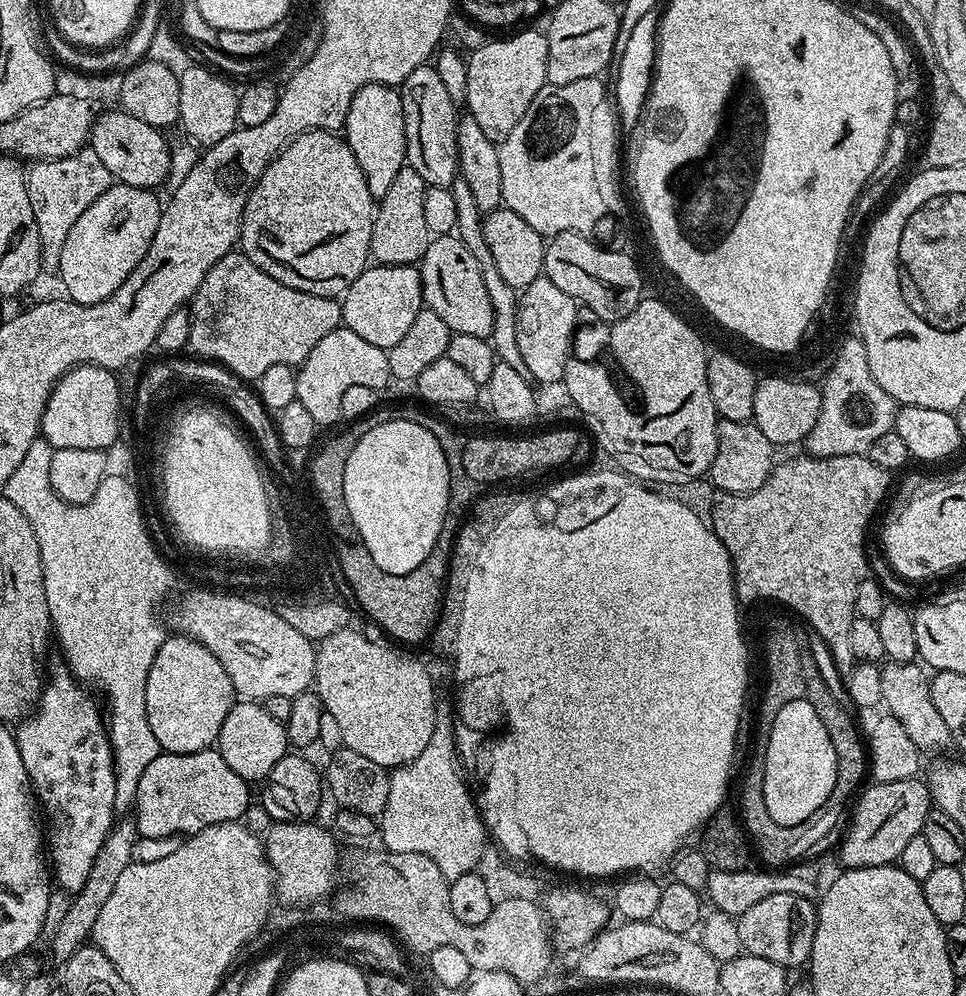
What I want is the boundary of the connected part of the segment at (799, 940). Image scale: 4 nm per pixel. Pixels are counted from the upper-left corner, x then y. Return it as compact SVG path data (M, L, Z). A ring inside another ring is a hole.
M770 894L770 898L762 898L762 902L750 906L736 921L738 934L742 938L744 952L749 956L766 958L766 962L774 962L786 970L800 968L812 959L814 934L816 933L815 903L806 896L798 894Z

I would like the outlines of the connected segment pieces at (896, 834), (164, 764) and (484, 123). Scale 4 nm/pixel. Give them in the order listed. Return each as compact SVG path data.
M920 778L885 784L869 783L859 793L859 800L860 805L851 809L853 812L852 821L848 824L848 837L843 838L839 845L844 852L848 852L848 860L852 860L852 864L857 864L859 868L899 861L910 838L923 833L926 814L934 807L927 783Z
M218 750L194 754L164 752L142 770L134 805L137 833L143 839L145 836L148 840L164 840L167 836L201 832L206 826L239 821L248 808L248 788L249 781L234 774Z
M543 31L508 34L505 40L489 39L477 52L467 57L468 73L463 103L468 104L467 115L478 122L478 127L499 146L514 126L522 122L522 114L530 110L530 102L542 90L547 81L546 62L548 61L548 37Z

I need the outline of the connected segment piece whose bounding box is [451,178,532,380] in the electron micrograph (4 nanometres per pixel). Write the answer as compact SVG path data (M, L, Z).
M457 179L451 186L454 196L457 222L455 235L478 258L478 266L482 266L482 282L486 282L486 294L490 294L490 306L494 306L494 330L490 337L492 348L497 354L499 363L510 366L513 370L522 374L522 378L532 380L530 370L526 370L526 362L522 362L522 350L518 350L518 330L516 329L516 310L518 307L517 289L511 288L509 283L498 274L498 266L494 266L494 254L490 254L490 246L486 246L486 234L484 233L484 216L478 210L478 202L474 202L474 193L466 182Z

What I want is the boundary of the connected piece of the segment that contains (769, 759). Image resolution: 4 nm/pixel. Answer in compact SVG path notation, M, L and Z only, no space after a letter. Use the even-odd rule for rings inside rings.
M786 706L783 714L776 720L774 742L766 746L764 755L764 797L766 810L770 810L770 818L782 826L798 826L809 823L819 808L827 805L832 796L838 762L834 752L834 742L824 736L824 728L818 727L815 713L806 706Z

